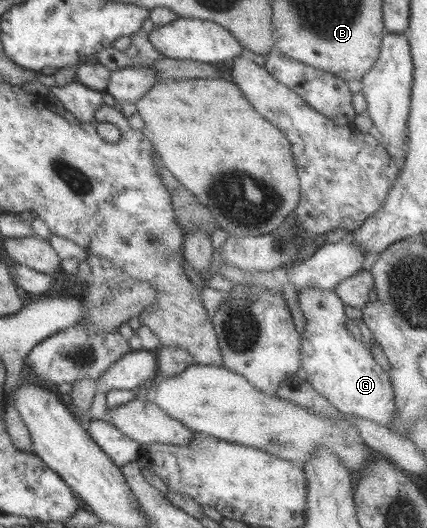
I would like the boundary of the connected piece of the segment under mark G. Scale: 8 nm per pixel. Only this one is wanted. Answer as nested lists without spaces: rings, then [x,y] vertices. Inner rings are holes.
[[[317,289],[301,290],[298,293],[298,302],[306,317],[306,330],[301,338],[301,374],[310,383],[317,393],[326,397],[343,415],[351,414],[364,420],[371,420],[389,427],[394,420],[395,392],[387,370],[373,358],[371,350],[357,341],[347,331],[345,304],[335,291],[323,291]]]

